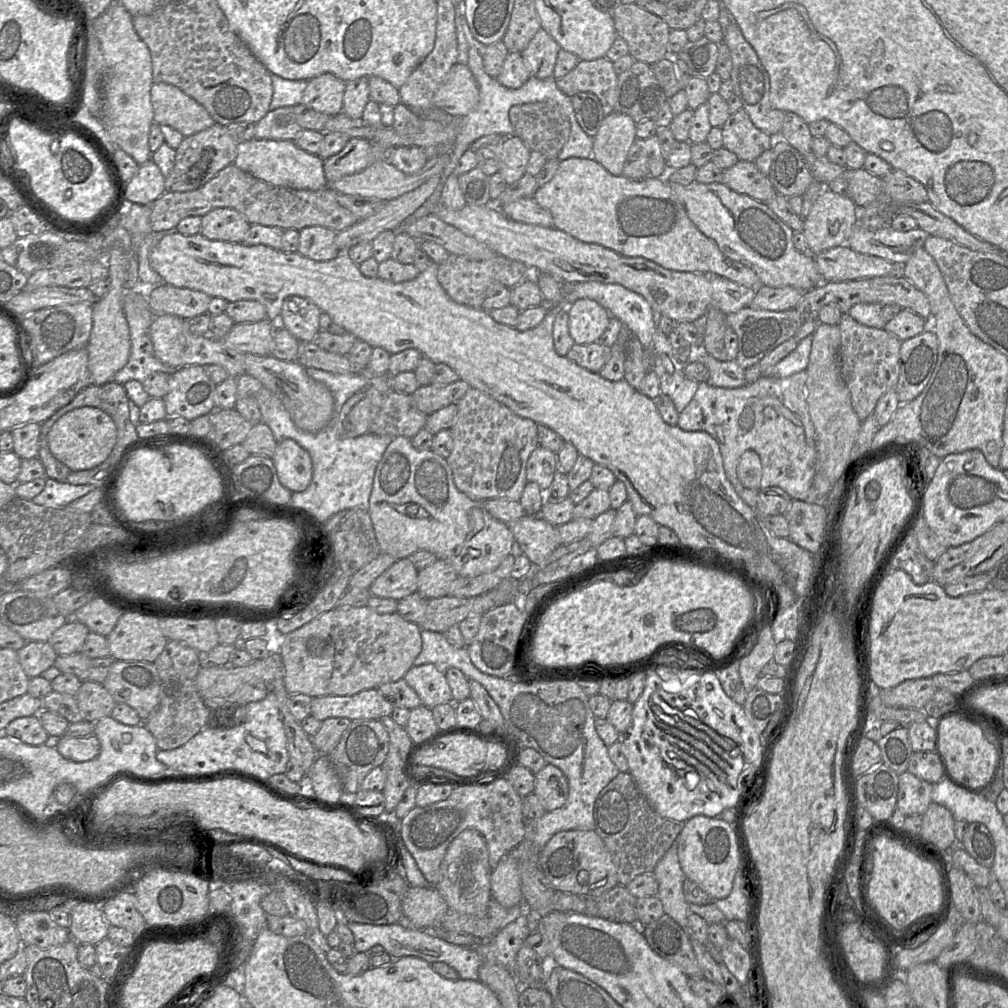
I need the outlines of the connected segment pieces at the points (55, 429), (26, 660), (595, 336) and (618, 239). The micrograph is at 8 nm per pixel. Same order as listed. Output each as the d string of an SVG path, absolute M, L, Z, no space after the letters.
M94 407L73 409L61 416L47 434L47 445L52 455L71 469L80 471L100 465L110 455L117 441L117 428L112 418Z
M32 641L17 651L19 662L29 678L40 676L41 673L54 665L58 654L46 642Z
M583 298L570 304L569 333L575 344L588 345L598 342L607 329L611 314L598 302Z
M569 158L560 161L554 177L536 190L533 199L551 213L554 228L582 242L599 244L622 256L642 257L670 270L715 274L751 288L761 285L752 268L726 257L717 244L696 227L666 178L634 181L622 174L610 174L593 158Z

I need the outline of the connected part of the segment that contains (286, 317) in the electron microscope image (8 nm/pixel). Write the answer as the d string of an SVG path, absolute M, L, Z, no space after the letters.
M289 296L282 303L279 323L298 341L312 342L320 331L321 313L312 301L299 296Z

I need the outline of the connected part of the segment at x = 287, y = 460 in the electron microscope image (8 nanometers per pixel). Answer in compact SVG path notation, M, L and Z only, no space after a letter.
M294 440L279 442L271 459L280 483L290 492L303 492L310 485L313 475L311 457Z

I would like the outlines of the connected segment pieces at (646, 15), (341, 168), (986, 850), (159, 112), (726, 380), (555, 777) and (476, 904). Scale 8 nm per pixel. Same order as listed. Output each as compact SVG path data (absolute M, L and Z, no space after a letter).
M621 3L615 9L612 18L617 37L622 38L627 43L629 55L635 61L654 64L669 56L668 41L671 29L660 17L640 8L635 3Z
M350 138L339 153L324 161L324 174L329 185L362 171L372 163L372 144L364 138Z
M982 823L969 824L961 845L980 865L991 868L994 860L994 842L992 836Z
M153 83L151 103L154 110L154 122L170 126L184 137L216 124L202 105L178 87L168 83Z
M704 348L697 350L691 360L702 363L709 371L707 383L722 388L738 388L747 385L745 369L736 359L720 361L706 352Z
M547 764L535 775L534 794L546 812L561 808L569 795L569 784L564 773L552 764Z
M466 829L449 845L440 866L440 881L435 887L449 909L483 918L492 899L491 872L489 852L484 837L477 830Z

